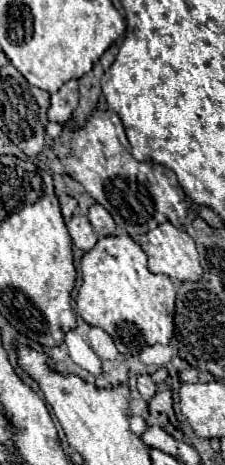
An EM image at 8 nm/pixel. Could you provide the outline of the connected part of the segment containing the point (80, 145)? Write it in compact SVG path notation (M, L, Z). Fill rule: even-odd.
M96 109L88 125L80 131L70 131L70 123L66 123L62 135L54 141L54 153L62 161L66 173L108 209L116 225L124 227L130 235L142 235L164 221L182 227L188 203L174 171L164 165L136 161L130 153L124 125L112 109Z

